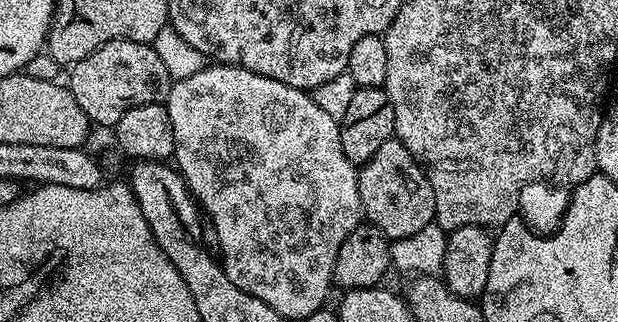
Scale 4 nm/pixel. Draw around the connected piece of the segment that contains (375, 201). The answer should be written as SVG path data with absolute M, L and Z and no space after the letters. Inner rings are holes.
M399 139L382 143L372 158L359 166L356 178L360 208L367 224L378 227L392 241L414 235L414 231L422 231L422 227L433 224L436 200L427 172Z

